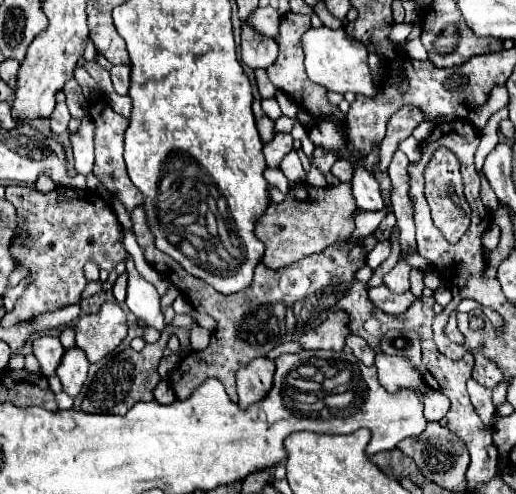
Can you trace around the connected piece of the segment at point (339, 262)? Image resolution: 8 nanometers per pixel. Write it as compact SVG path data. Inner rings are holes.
M141 205L131 211L131 223L133 223L133 233L137 237L137 243L143 249L147 263L159 275L169 279L193 303L197 311L211 315L217 323L217 329L211 335L209 347L199 353L189 353L185 359L181 359L177 369L169 375L169 387L173 389L177 399L189 397L191 389L201 385L201 381L205 381L207 377L219 377L229 397L237 401L235 373L239 365L245 365L255 357L265 357L273 347L281 343L297 341L297 337L301 337L311 327L317 327L319 323L323 323L327 315L335 311L345 311L349 315L347 325L351 333L363 337L375 353L381 353L379 341L385 331L369 331L365 329L365 323L373 319L385 321L391 315L383 313L371 303L367 285L357 281L355 277L359 267L365 265L365 257L361 257L357 263L349 261L349 249L355 243L363 245L363 237L359 239L351 237L349 241L341 245L331 245L325 251L303 257L285 269L271 271L271 269L265 269L265 265L259 265L255 269L253 283L247 289L239 291L237 295L223 295L215 291L211 285L205 285L205 281L189 275L185 269L181 269L181 265L177 265L177 261L173 261L171 257L167 257L155 247L153 233L149 231L149 225L145 221L145 209Z

